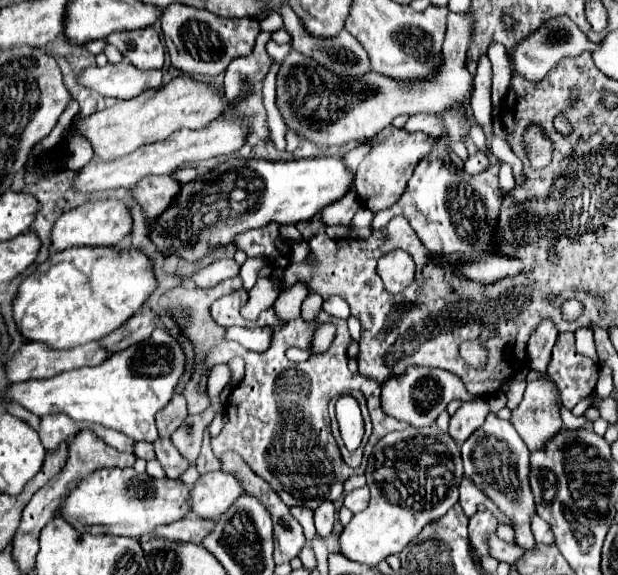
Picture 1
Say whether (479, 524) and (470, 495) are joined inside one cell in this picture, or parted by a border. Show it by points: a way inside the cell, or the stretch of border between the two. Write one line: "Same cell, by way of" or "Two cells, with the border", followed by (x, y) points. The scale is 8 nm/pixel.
Two cells, with the border (469, 518), (472, 517), (474, 513), (477, 513), (477, 511)

